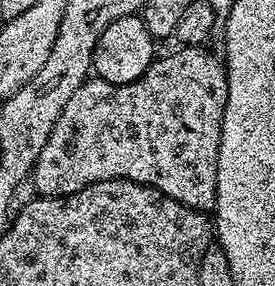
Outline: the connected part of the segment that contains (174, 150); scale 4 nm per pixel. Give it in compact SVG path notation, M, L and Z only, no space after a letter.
M180 46L177 52L169 56L153 59L152 64L134 82L125 84L111 84L99 78L85 80L70 102L62 106L62 114L58 114L58 122L54 122L54 130L50 130L50 138L46 138L46 146L42 146L42 154L38 154L36 164L30 173L30 184L37 188L40 196L69 196L94 182L103 180L133 180L139 184L148 184L157 188L162 194L190 206L194 210L208 214L215 209L216 191L218 190L218 146L222 138L222 114L226 110L226 94L228 93L228 73L224 67L224 61L204 46Z

